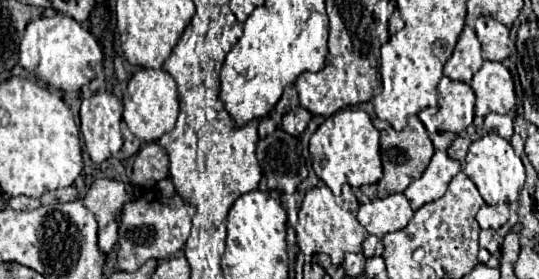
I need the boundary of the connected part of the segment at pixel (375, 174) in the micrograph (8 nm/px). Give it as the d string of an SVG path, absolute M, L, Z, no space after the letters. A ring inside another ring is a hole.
M344 108L336 114L332 114L330 118L326 118L318 130L312 134L312 138L309 141L309 153L312 156L312 167L320 180L324 180L324 184L332 190L334 196L338 196L340 188L344 184L350 184L352 188L358 188L358 186L364 186L364 184L374 184L382 178L382 164L380 164L380 146L378 146L378 138L380 138L380 132L372 126L372 120L370 116L364 112L364 110L354 110L354 108ZM326 158L326 166L321 166L319 162L321 159Z

